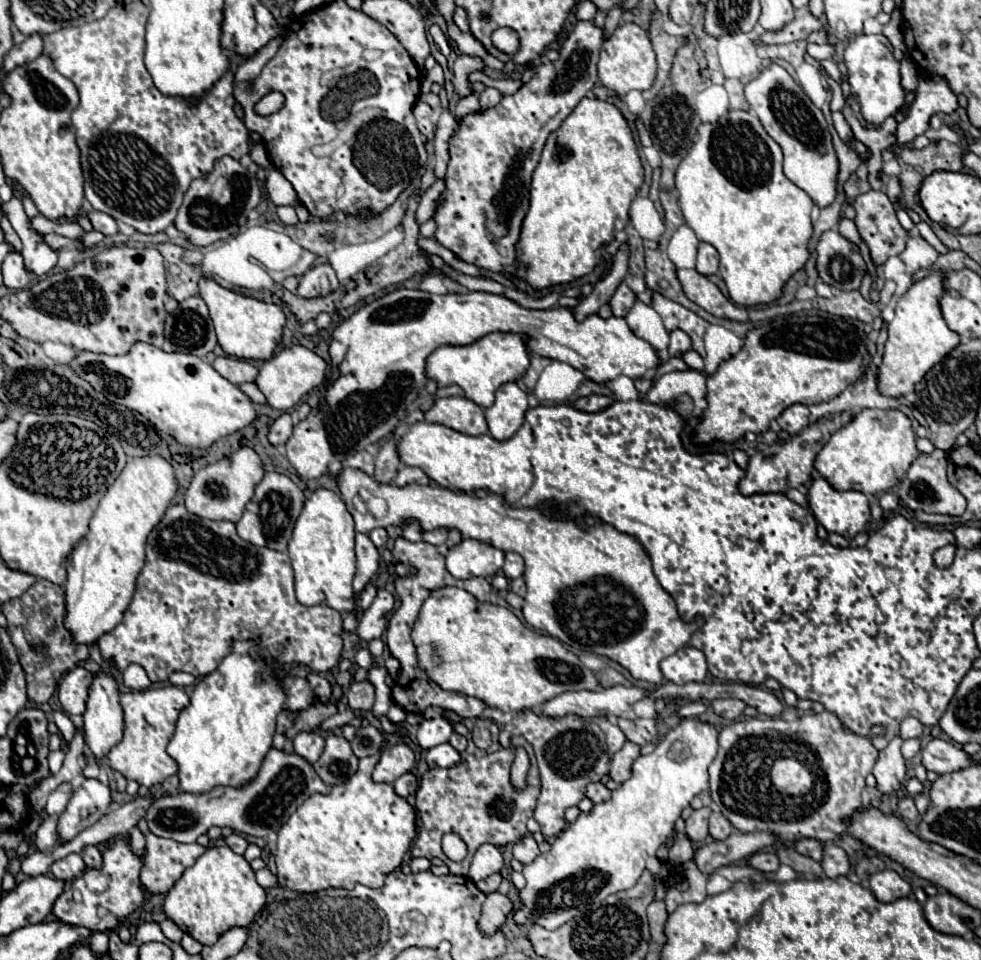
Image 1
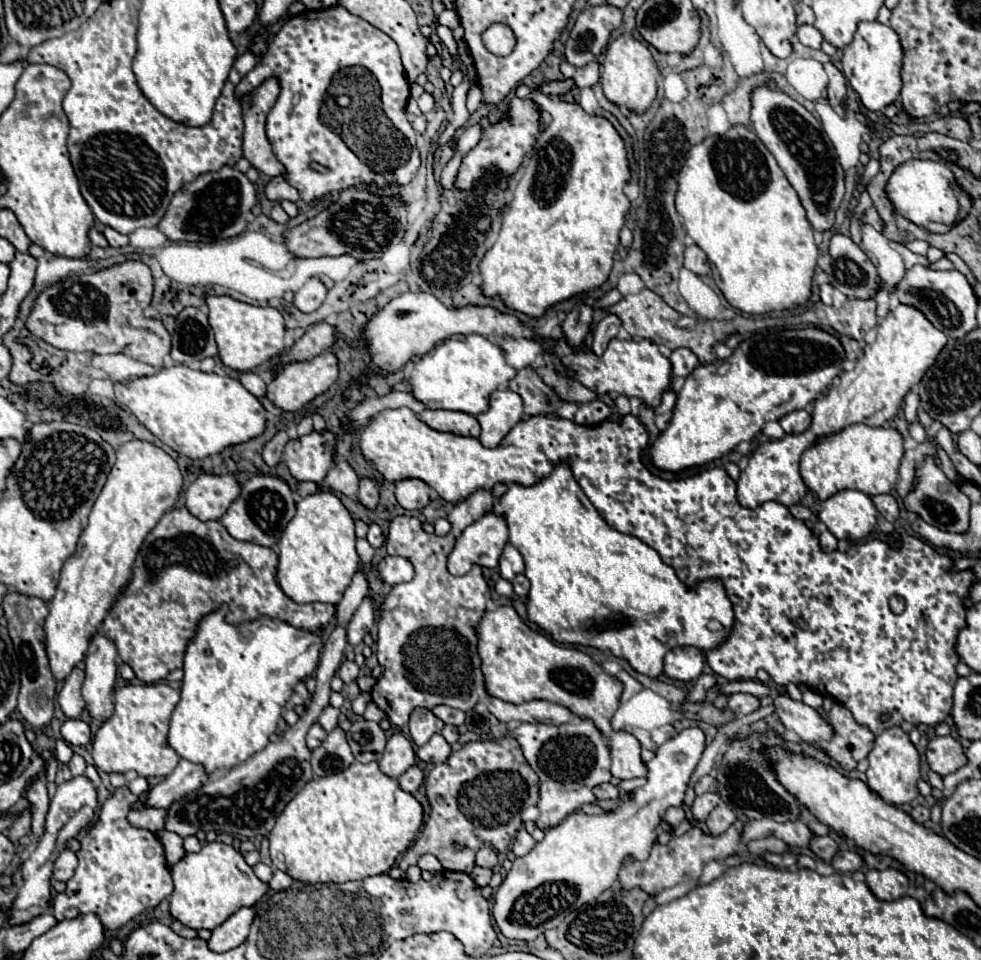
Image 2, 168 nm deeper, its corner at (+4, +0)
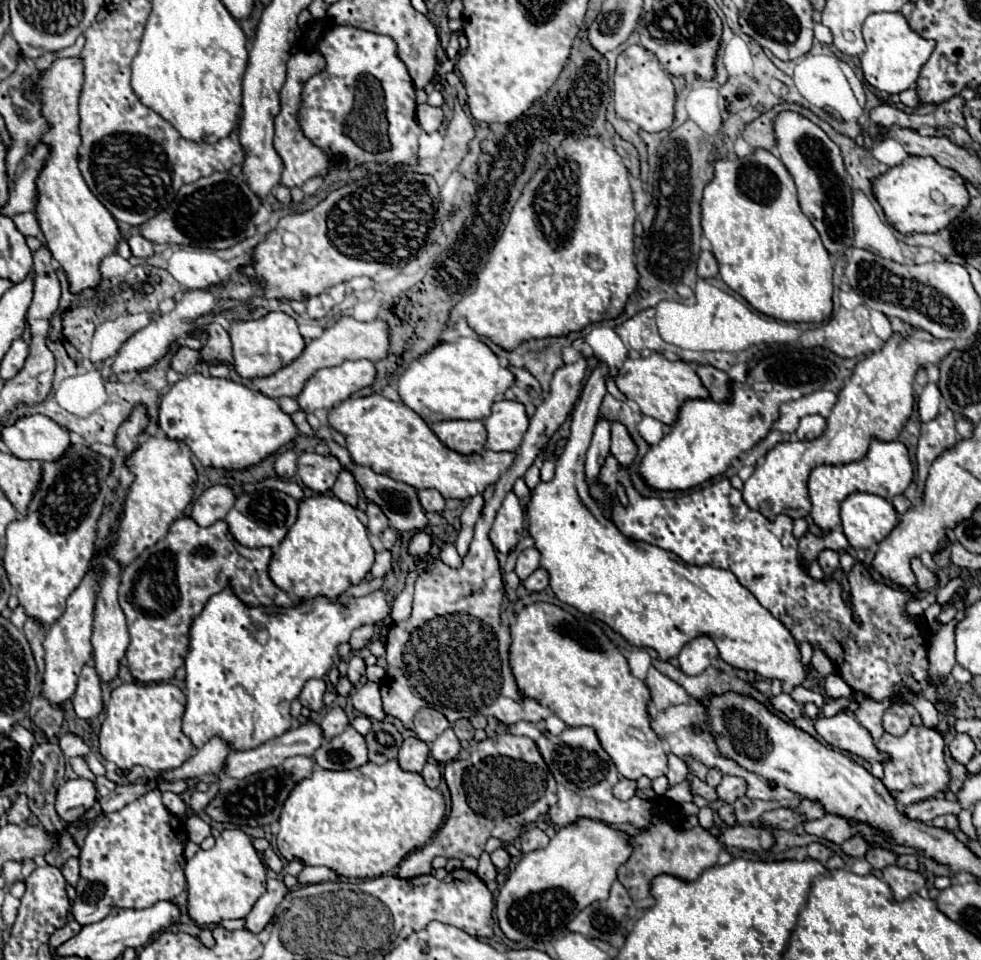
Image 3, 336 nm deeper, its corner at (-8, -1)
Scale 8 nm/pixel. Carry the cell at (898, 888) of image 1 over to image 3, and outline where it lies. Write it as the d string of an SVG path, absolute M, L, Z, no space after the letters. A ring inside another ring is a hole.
M888 866L882 870L884 874L884 880L888 882L888 886L892 888L894 892L894 898L898 902L906 900L910 894L918 892L922 886L926 886L926 880L918 874L918 872L912 872L912 870L906 870L906 868L898 868L898 866Z

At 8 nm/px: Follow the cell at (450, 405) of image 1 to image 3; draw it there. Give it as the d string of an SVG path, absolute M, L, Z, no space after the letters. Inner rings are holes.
M446 420L430 426L440 442L460 454L482 452L486 444L486 428L480 420Z

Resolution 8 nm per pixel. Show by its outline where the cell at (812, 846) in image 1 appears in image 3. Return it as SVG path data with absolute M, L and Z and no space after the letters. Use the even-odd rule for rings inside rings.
M852 838L852 840L846 840L844 844L842 844L842 850L844 850L844 854L848 854L848 856L856 856L856 858L862 858L868 850L870 850L870 842L866 840L866 838Z

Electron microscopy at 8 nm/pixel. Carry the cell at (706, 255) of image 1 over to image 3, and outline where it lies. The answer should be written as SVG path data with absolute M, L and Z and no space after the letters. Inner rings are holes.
M704 250L700 252L700 258L698 258L698 276L700 278L712 278L718 274L718 262L714 258L712 252Z

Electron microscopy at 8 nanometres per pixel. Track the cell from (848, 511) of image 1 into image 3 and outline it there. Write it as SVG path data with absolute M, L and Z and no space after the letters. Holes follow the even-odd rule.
M856 492L842 502L842 528L852 548L864 548L884 540L900 522L894 506L874 494Z

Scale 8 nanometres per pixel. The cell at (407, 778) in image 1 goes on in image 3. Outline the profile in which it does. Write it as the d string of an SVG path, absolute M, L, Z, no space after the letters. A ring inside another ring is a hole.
M428 762L428 764L424 766L424 770L422 770L422 776L424 776L424 780L426 780L426 784L428 784L430 788L438 788L438 784L440 784L440 780L442 780L440 764Z

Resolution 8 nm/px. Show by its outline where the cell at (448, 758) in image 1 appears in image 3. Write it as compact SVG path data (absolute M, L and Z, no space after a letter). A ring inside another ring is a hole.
M452 728L444 730L432 744L430 744L430 752L432 756L440 762L440 764L446 764L446 762L452 762L458 752L460 752L460 740L456 738L456 734L452 732Z

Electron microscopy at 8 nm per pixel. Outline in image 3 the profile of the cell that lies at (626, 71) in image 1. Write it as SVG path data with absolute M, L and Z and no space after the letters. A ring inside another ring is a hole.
M628 46L618 56L618 66L614 74L614 110L616 116L634 122L644 132L668 130L674 122L674 86L670 74L662 68L658 58L642 46Z

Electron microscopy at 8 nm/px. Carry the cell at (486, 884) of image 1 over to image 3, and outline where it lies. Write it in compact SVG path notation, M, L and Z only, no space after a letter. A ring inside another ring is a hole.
M482 852L480 858L478 858L478 862L480 862L480 866L478 866L478 870L476 870L476 876L478 876L482 882L494 880L494 878L496 878L496 868L494 868L494 864L490 862L490 856L488 856L486 852Z

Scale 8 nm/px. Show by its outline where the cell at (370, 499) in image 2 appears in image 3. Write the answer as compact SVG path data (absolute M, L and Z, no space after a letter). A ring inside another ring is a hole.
M368 502L366 516L368 516L368 524L366 524L366 528L368 528L368 532L370 532L370 534L380 536L380 534L388 528L388 518L382 514L382 510L380 510L376 504Z

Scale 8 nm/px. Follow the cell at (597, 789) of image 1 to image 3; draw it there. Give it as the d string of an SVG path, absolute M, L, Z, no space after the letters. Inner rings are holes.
M620 778L618 784L614 786L614 796L618 800L630 800L636 794L636 782L628 778Z

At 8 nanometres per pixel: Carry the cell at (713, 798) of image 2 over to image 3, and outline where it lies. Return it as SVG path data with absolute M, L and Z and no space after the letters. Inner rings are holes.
M724 776L720 786L716 788L716 792L720 794L720 800L724 800L726 804L732 804L736 798L744 796L748 790L748 784L744 778L738 776Z

